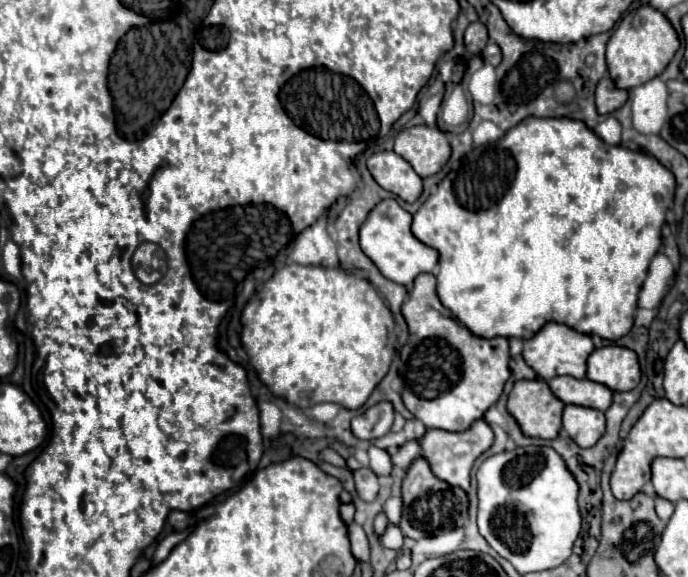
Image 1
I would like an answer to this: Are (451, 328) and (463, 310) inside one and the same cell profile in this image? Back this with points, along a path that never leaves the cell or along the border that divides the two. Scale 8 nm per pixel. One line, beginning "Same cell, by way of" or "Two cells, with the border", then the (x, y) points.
Two cells, with the border (436, 273), (437, 295), (441, 303), (454, 315), (454, 318), (457, 318), (471, 333), (479, 337), (492, 339), (493, 337), (501, 336), (508, 338)

